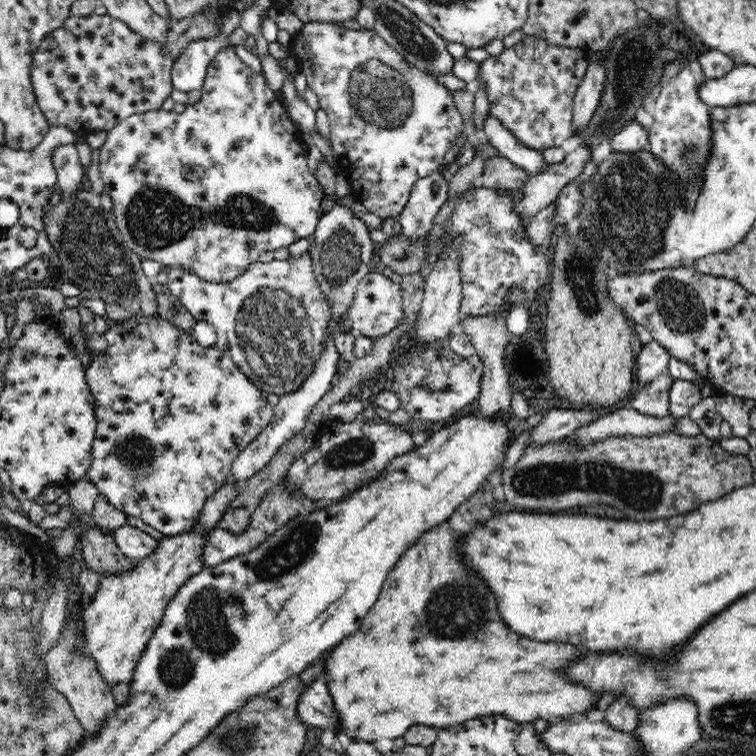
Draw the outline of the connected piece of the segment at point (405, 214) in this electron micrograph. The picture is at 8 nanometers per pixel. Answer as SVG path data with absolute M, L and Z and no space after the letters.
M444 165L414 183L408 205L397 218L406 241L417 242L428 237L435 217L447 204L448 182L441 171Z

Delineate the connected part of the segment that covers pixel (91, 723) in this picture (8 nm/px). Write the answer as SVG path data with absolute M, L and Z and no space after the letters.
M72 616L64 620L64 628L60 632L60 638L56 642L56 646L52 650L48 650L43 658L48 685L54 690L58 690L68 700L73 708L76 719L80 721L82 727L90 738L94 738L102 730L102 722L106 722L106 718L110 718L110 714L114 714L119 710L112 694L112 688L102 679L95 666L93 658L81 656L78 653L78 642L82 640L82 626L80 621L72 620Z

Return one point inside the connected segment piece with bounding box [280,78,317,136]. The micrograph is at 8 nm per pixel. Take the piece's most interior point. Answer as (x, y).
(303, 115)

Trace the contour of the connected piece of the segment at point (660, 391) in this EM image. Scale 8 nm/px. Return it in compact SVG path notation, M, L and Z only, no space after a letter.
M667 371L656 375L632 394L630 406L642 414L663 417L669 414L670 388L675 378Z

